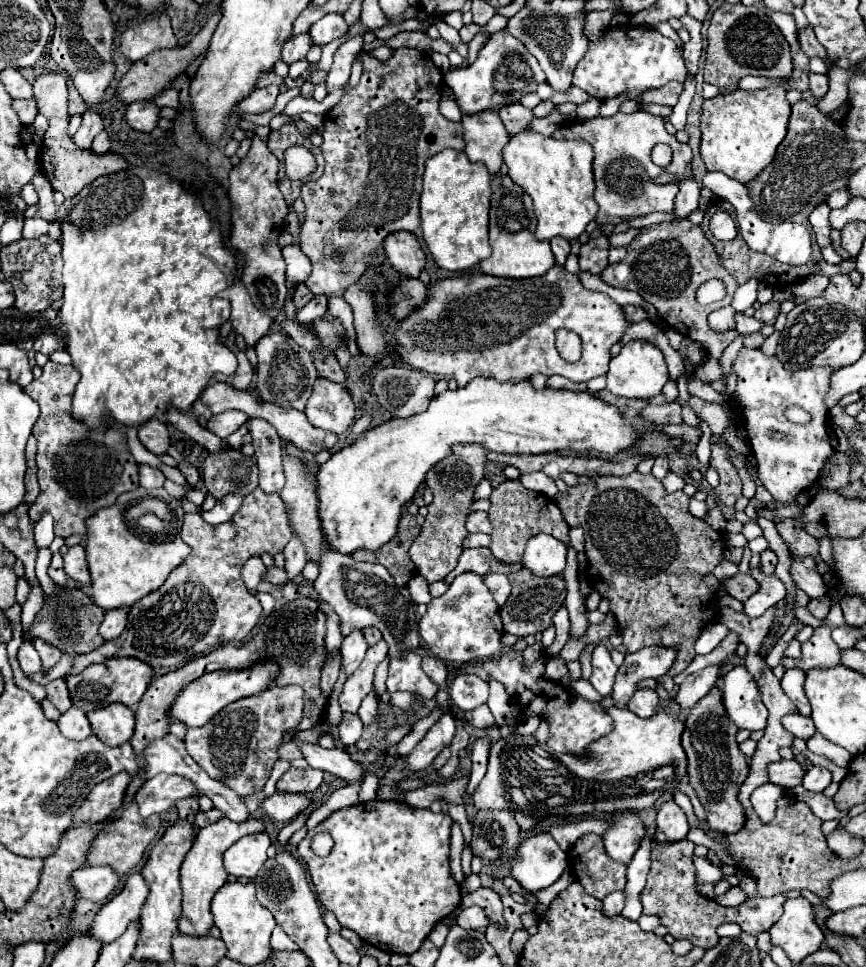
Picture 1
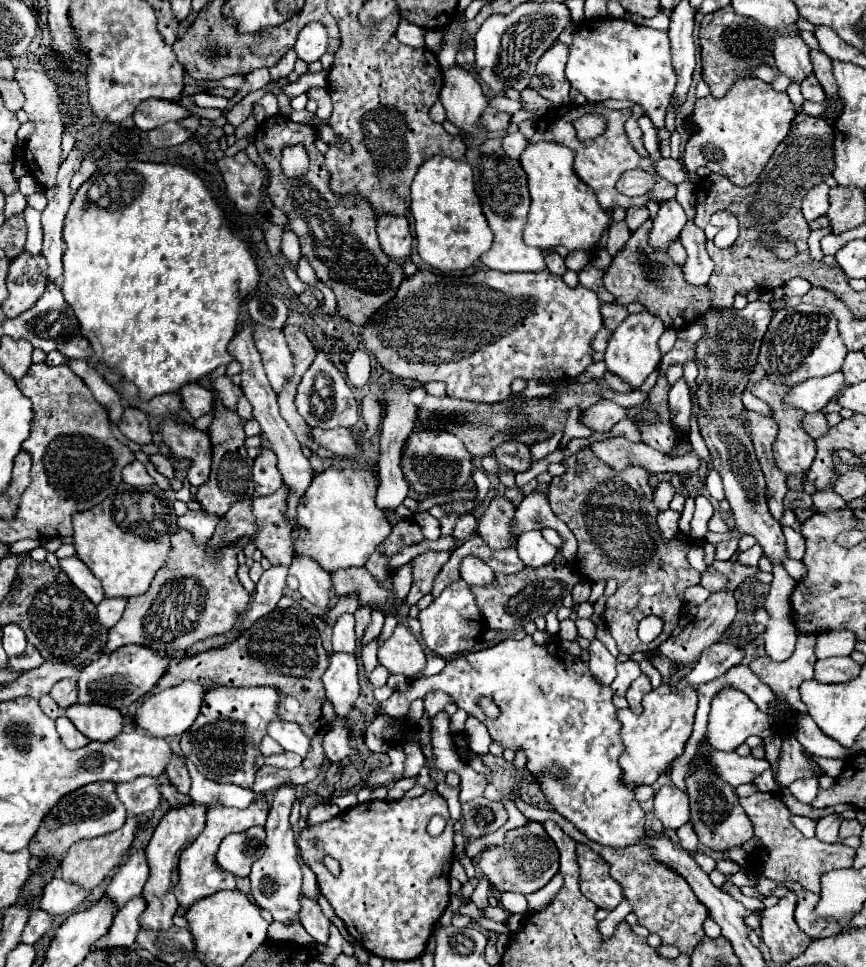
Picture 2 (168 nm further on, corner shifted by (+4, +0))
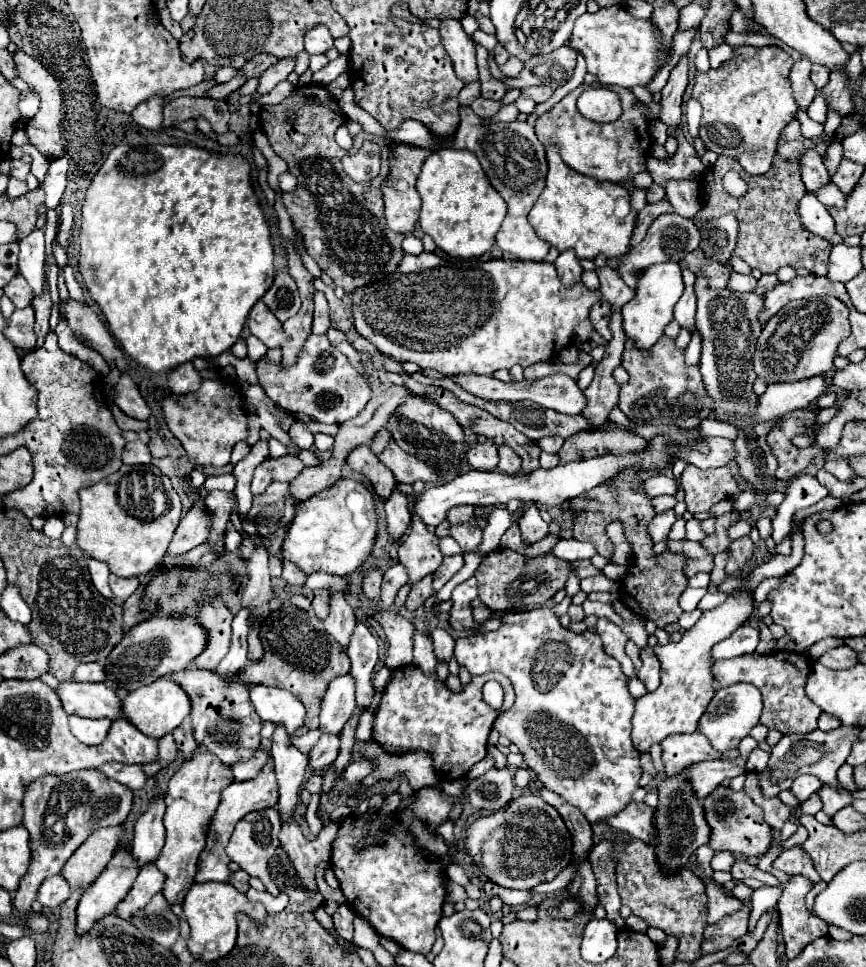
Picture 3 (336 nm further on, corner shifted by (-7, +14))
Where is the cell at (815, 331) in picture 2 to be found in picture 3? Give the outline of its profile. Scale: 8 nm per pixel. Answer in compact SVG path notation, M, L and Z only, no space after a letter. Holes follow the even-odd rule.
M832 296L804 298L800 302L790 302L784 310L776 312L762 330L756 352L752 356L752 366L756 376L774 382L794 382L816 374L826 374L834 368L834 358L840 342L850 336L848 308L844 302Z

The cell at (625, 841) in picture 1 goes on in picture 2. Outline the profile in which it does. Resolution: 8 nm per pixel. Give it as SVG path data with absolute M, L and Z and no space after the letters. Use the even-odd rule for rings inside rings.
M525 636L519 642L503 640L491 648L447 660L443 672L415 680L409 690L415 694L415 700L425 698L429 690L447 692L459 708L487 726L495 742L503 748L513 748L515 752L523 750L527 756L527 772L537 782L553 810L575 824L589 840L611 848L623 848L635 844L645 834L645 812L633 798L633 790L623 784L621 776L623 770L619 766L619 756L625 746L619 736L621 722L617 718L617 708L611 702L613 690L591 674L587 662L561 650L557 642L537 644L531 636ZM479 696L491 696L497 702L501 708L501 716L497 720L489 720L483 714L477 704Z

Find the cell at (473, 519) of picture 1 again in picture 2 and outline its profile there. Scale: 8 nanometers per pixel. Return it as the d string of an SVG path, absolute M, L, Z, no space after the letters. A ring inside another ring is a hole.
M463 516L461 520L457 520L457 524L455 524L455 528L453 528L453 538L457 538L457 540L467 540L469 536L473 536L475 526L477 526L475 516Z

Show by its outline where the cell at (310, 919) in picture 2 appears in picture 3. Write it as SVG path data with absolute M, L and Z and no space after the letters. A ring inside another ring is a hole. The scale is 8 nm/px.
M296 822L282 824L280 846L286 850L288 860L294 866L294 872L298 876L298 882L308 892L318 890L314 872L322 860L330 860L330 850L332 850L336 832L338 832L338 824L332 822L330 826L326 826L320 832L320 836L316 840L308 840Z

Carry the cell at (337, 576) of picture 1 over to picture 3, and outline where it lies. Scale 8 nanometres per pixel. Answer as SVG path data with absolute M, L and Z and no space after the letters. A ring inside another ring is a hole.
M356 620L356 630L352 632L348 656L352 662L350 674L356 678L356 704L368 708L375 695L372 677L379 661L379 645L377 638L360 620Z

